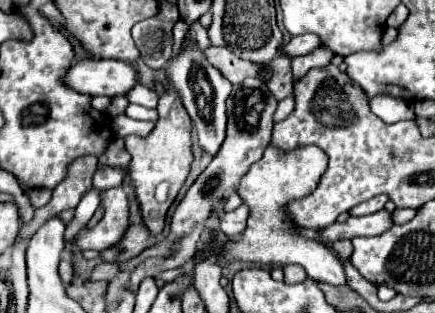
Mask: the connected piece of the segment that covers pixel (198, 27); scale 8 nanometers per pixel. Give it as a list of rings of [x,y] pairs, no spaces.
[[[196,21],[194,25],[192,25],[192,29],[196,34],[197,44],[202,47],[202,49],[208,49],[208,47],[212,47],[210,45],[210,39],[208,39],[208,31],[204,29],[199,21]]]

